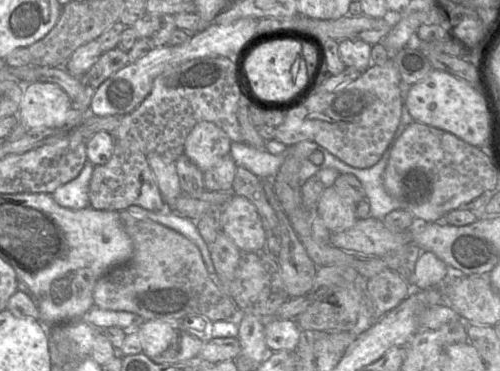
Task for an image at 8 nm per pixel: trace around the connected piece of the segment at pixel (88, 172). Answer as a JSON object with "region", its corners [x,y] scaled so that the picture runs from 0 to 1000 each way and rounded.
{"region":[[[174,434],[150,482],[120,501],[102,523],[108,542],[122,558],[142,566],[178,558],[178,493],[188,450],[186,442]]]}

